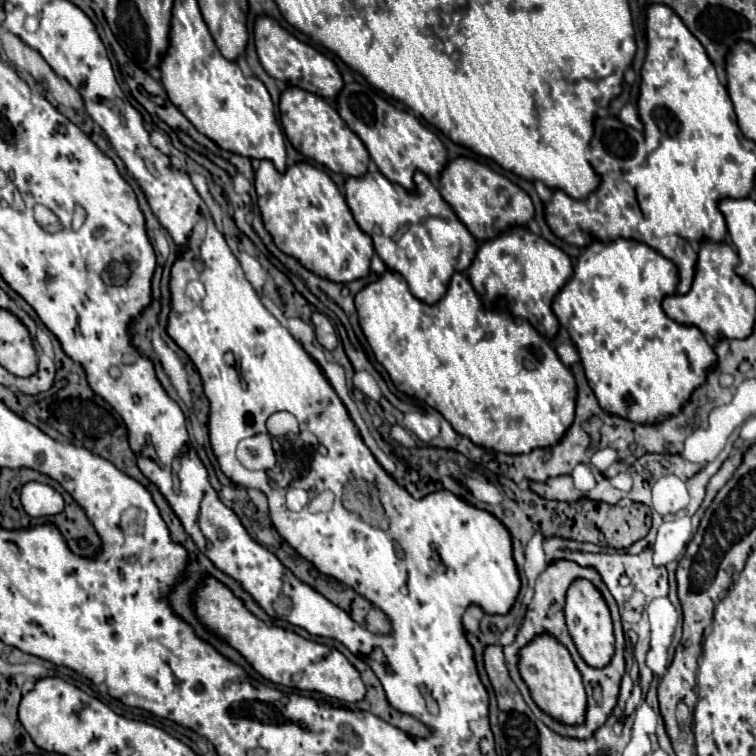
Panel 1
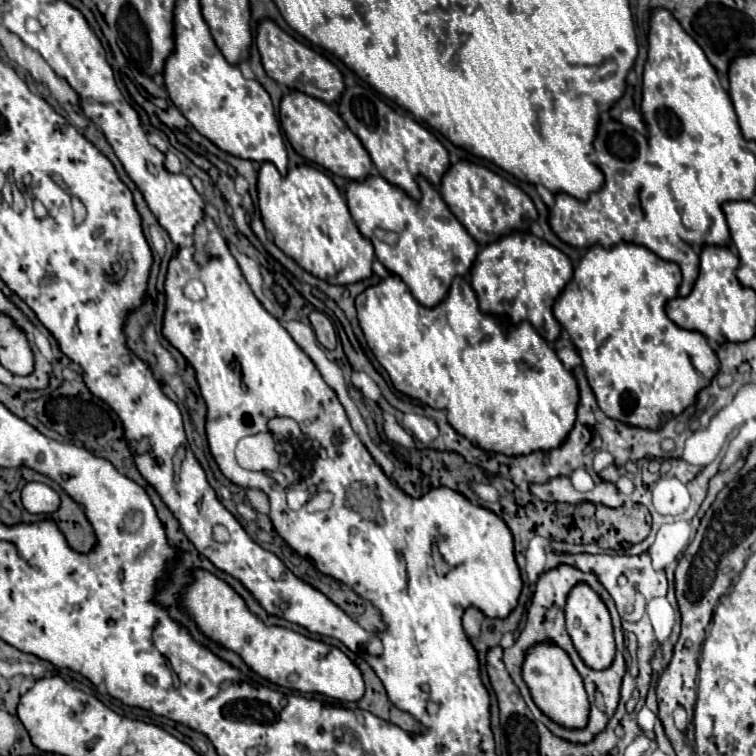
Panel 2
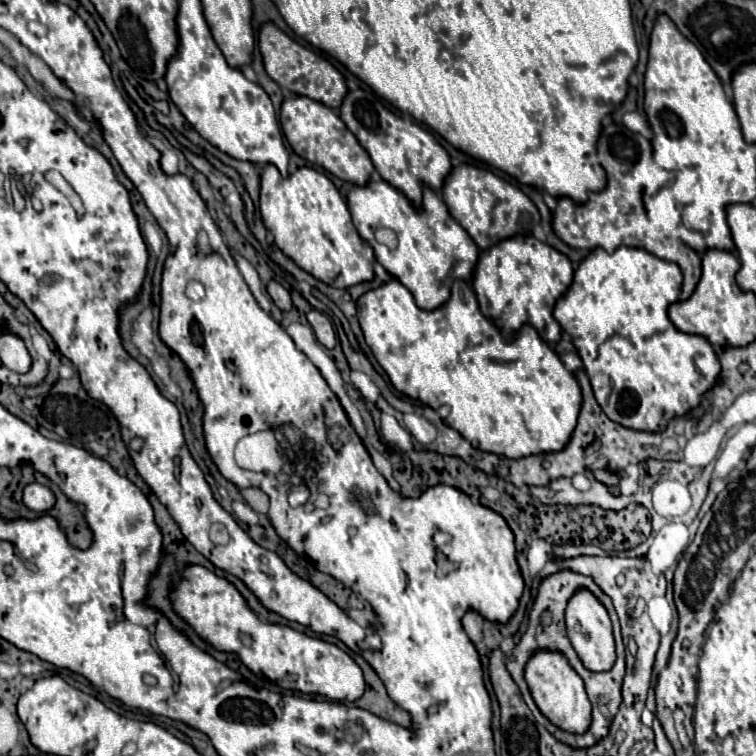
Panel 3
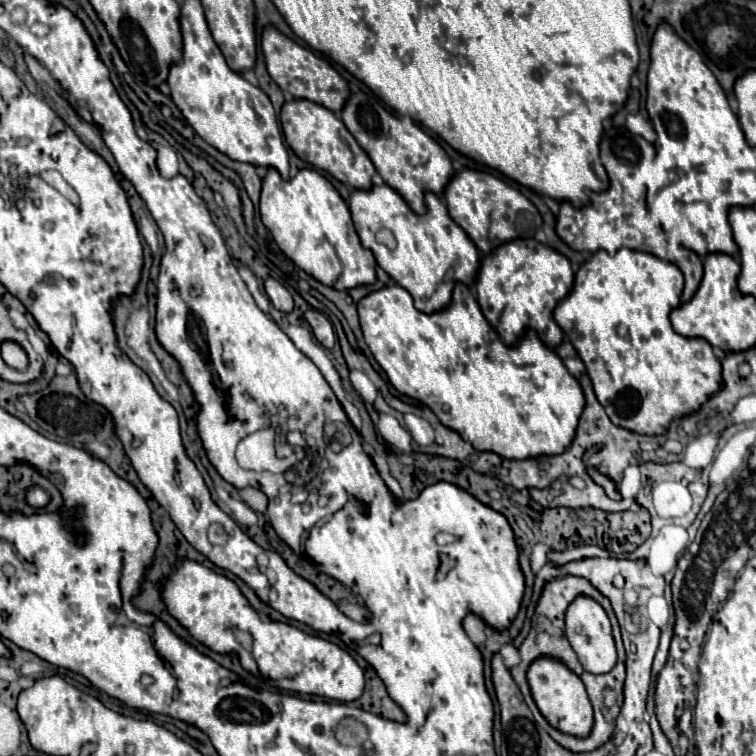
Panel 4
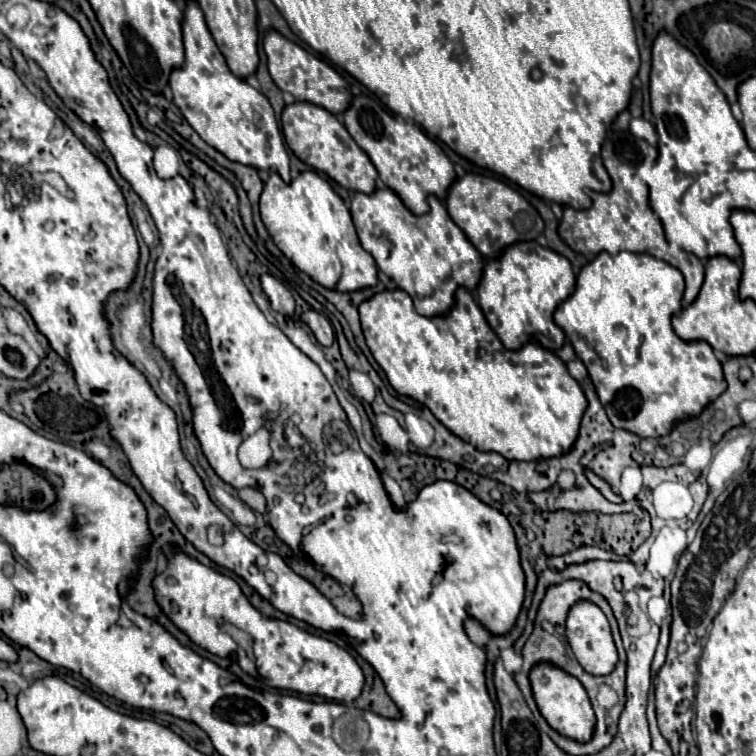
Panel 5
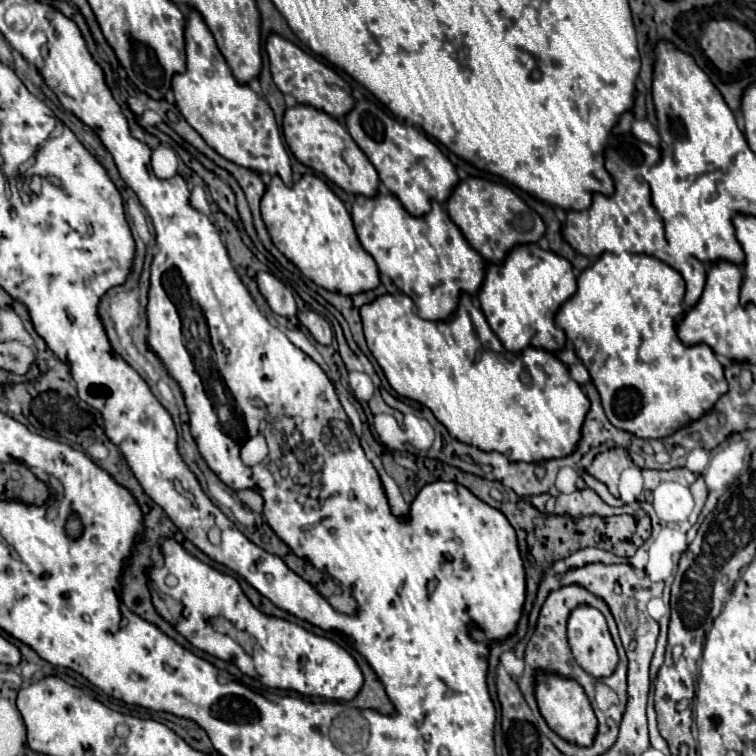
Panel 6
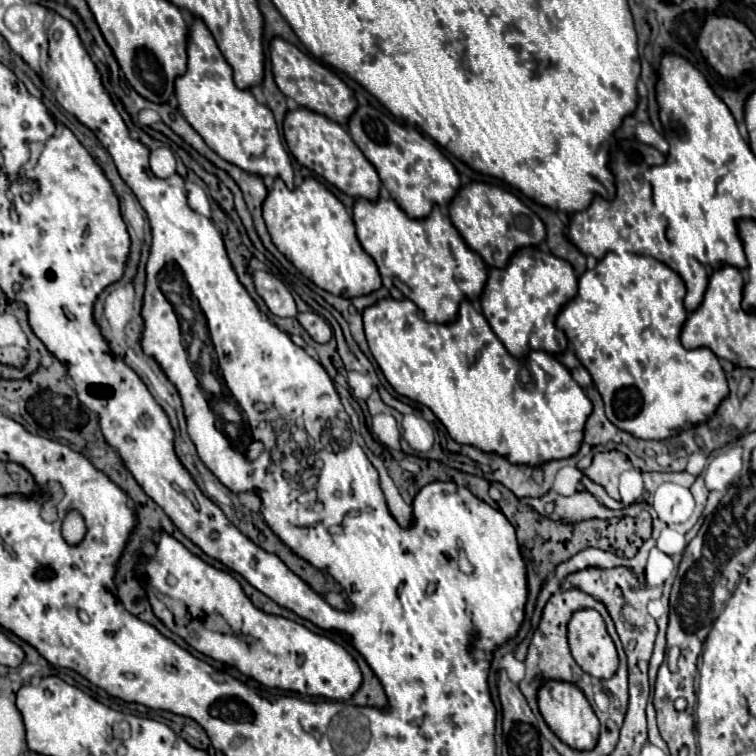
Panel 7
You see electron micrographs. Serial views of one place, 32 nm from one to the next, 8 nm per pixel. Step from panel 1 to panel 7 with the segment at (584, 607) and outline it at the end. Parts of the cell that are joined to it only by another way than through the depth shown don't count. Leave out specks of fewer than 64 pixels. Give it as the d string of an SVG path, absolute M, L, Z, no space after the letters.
M576 610L568 622L568 644L578 666L594 678L610 678L618 668L616 646L596 610Z

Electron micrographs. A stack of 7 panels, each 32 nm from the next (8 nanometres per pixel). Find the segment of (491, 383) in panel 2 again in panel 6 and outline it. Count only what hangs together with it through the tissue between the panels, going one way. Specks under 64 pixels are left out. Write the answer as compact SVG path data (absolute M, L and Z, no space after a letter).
M464 292L460 296L454 316L446 322L422 320L414 314L414 302L406 294L382 294L374 302L364 304L360 316L368 348L384 370L390 386L400 396L428 406L460 442L472 444L484 452L500 452L510 462L540 462L574 452L584 416L590 408L580 384L552 352L532 346L518 354L508 352L488 326L482 310L472 304L470 294Z

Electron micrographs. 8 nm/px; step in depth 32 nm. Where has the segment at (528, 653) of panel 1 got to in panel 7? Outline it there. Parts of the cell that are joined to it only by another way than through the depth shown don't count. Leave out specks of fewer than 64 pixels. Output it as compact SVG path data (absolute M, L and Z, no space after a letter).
M548 680L548 684L542 684L538 690L538 706L540 706L540 712L546 720L546 724L550 726L550 730L564 744L578 748L578 750L594 748L600 722L596 720L596 714L594 714L590 702L586 700L584 692L580 692L580 688L576 688L576 684L560 684L560 680Z

